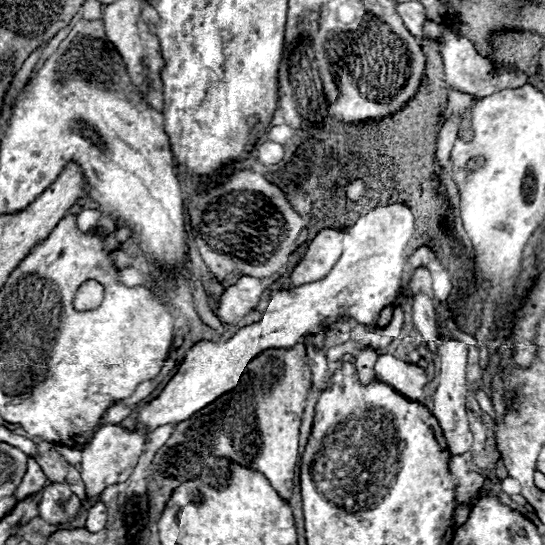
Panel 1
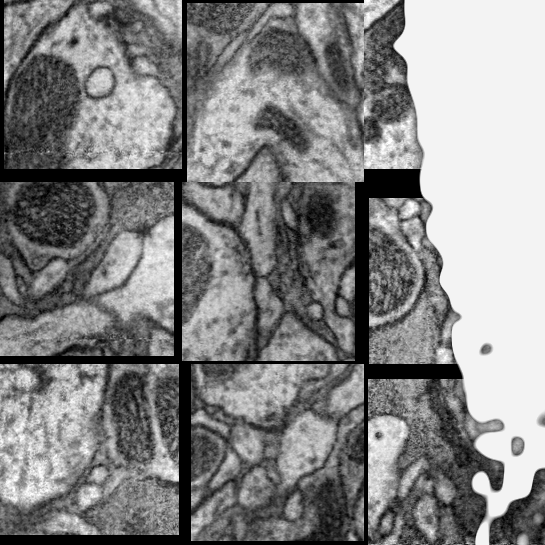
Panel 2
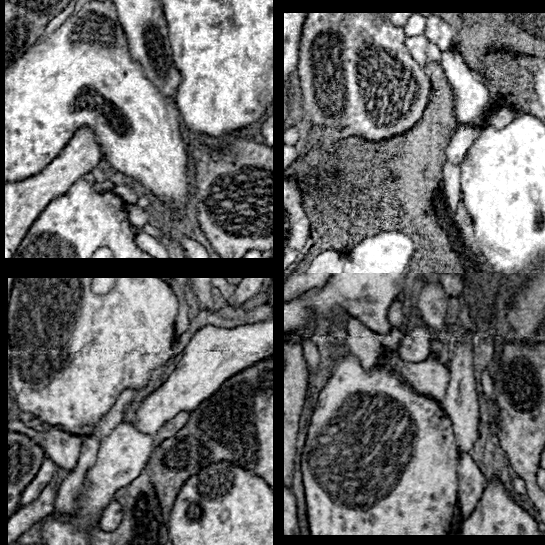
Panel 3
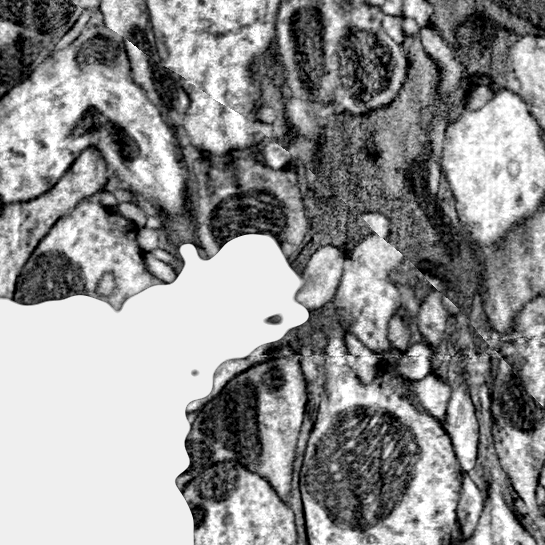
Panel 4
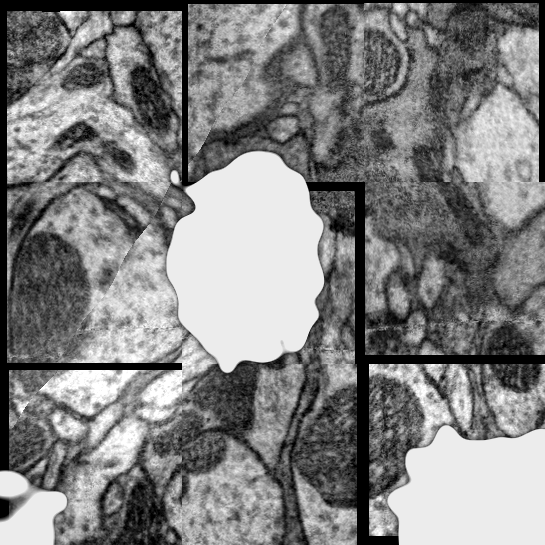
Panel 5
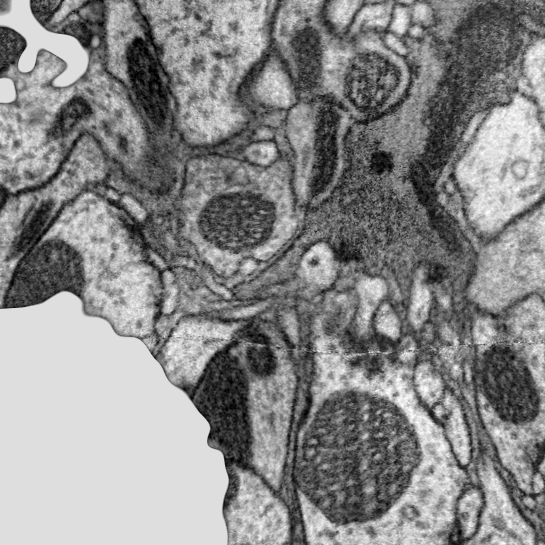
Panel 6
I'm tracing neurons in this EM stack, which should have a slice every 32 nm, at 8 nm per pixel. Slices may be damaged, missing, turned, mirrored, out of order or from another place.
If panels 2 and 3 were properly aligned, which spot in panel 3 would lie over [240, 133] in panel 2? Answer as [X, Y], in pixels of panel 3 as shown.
[57, 115]

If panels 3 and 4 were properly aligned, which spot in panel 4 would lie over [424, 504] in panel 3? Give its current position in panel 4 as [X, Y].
[423, 524]

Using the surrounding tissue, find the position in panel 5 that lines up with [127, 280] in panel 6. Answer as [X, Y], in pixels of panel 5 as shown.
[154, 264]

